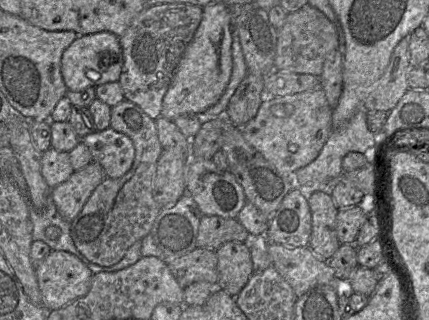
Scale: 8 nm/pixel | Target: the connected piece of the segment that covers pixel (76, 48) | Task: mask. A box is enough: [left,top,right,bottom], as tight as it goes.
[61,31,123,91]

